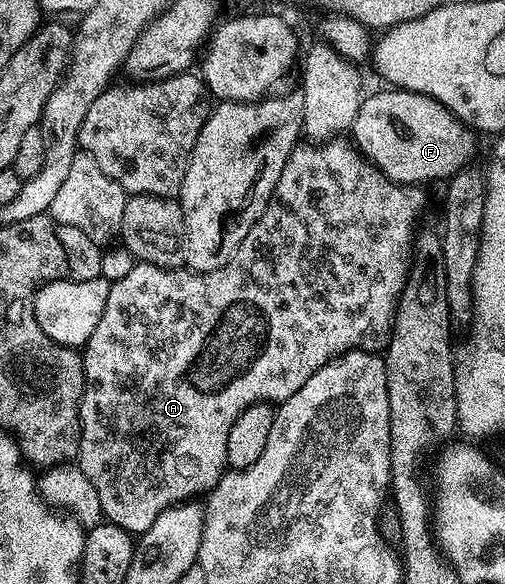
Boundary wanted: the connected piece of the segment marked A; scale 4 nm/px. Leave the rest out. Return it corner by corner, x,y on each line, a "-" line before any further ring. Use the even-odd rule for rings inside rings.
333,140
322,145
297,145
286,160
286,168
282,168
282,176
278,176
278,184
262,216
240,238
234,256
230,256
230,260
222,264
222,268
198,274
187,268
169,268
137,261
132,264
136,266
130,267
120,279
112,282
110,296
106,299
106,312
102,312
98,328
94,328
90,340
82,347
84,391
80,401
78,464
98,492
104,518
127,534
144,534
146,528
150,528
150,524
154,524
154,520
158,520
158,516
166,508
189,501
200,496
196,494
203,495
216,487
228,466
226,436
230,436
234,420
238,420
240,413
250,408
250,404
285,402
290,396
294,396
294,392
298,392
298,388
302,388
302,384
306,384
306,380
310,380
310,376
314,376
314,372
318,372
318,368
322,368
339,354
345,354
347,350
380,352
387,347
392,335
396,305
408,279
412,235
417,225
416,216
420,212
421,187
402,186
399,182
389,181
364,158
355,145
345,142

